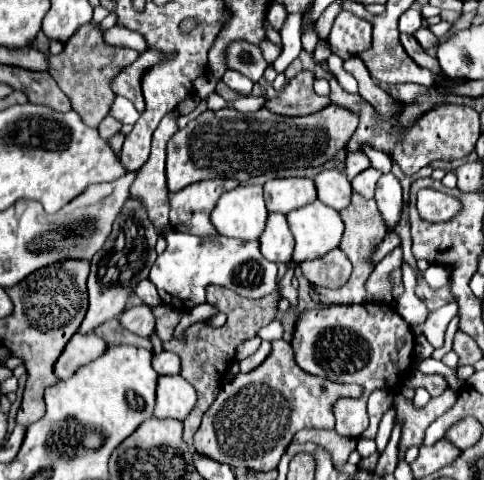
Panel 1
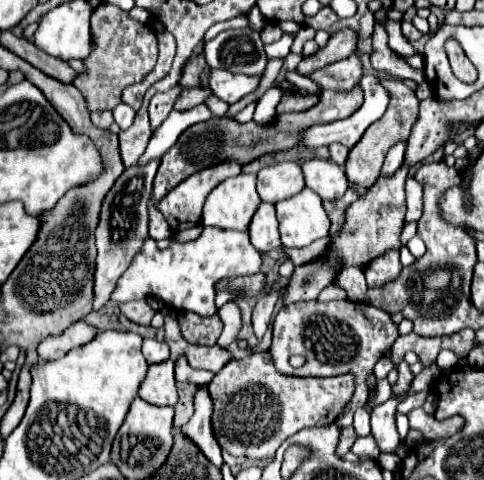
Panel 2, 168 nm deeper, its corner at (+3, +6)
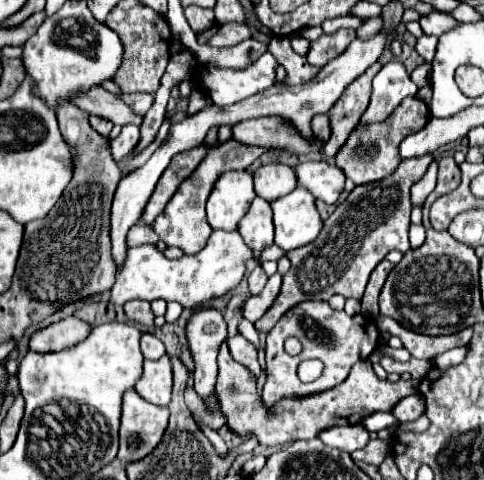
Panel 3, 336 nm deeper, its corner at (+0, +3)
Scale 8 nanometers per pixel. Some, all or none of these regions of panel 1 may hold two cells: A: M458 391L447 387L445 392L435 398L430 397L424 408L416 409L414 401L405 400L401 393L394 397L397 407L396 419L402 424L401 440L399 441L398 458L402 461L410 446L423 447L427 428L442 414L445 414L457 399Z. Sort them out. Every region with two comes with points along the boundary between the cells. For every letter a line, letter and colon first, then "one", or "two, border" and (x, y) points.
A: one

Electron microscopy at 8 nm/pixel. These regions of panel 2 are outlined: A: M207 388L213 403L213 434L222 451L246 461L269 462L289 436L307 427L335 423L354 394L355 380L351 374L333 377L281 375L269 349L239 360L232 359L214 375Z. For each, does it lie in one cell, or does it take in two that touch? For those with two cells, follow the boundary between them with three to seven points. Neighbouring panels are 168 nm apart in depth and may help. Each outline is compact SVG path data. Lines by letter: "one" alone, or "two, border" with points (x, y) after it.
A: one

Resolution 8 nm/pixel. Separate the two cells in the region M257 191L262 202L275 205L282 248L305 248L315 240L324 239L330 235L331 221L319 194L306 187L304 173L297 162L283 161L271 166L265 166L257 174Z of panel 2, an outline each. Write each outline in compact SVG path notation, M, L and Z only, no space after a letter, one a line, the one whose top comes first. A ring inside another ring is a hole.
M278 162L265 166L257 174L257 191L260 199L272 205L296 196L305 187L304 173L297 162Z
M303 188L296 196L281 200L275 205L282 248L305 248L315 240L330 235L331 221L319 194L310 188Z

